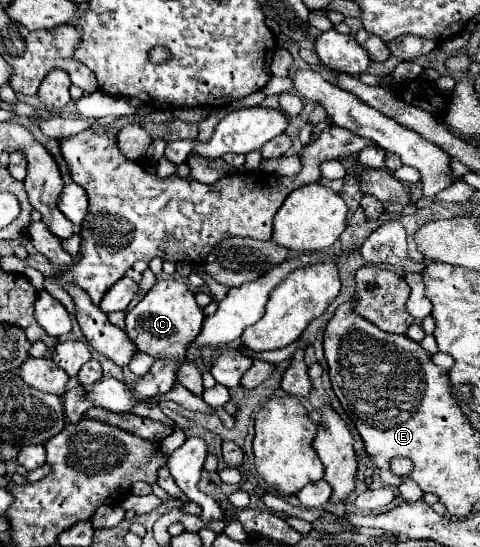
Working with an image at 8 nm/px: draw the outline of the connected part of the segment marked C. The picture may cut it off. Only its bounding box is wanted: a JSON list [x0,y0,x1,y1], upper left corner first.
[125,279,205,395]

